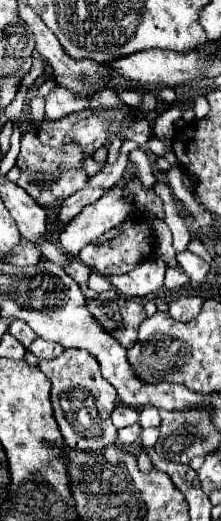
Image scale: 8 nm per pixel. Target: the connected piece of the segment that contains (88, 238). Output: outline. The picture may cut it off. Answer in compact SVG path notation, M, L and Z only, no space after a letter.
M116 184L106 190L104 196L84 208L60 234L58 246L70 258L76 258L82 246L98 240L104 232L112 230L116 224L124 222L132 214L132 206L124 200L124 184Z

